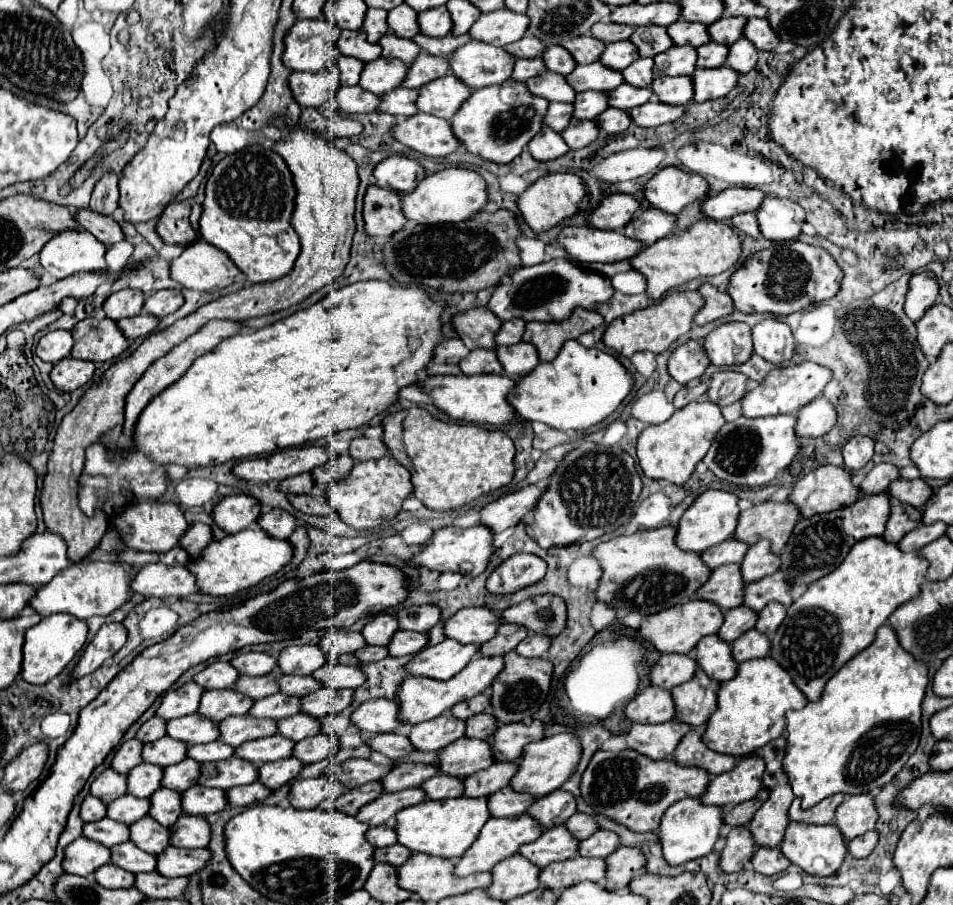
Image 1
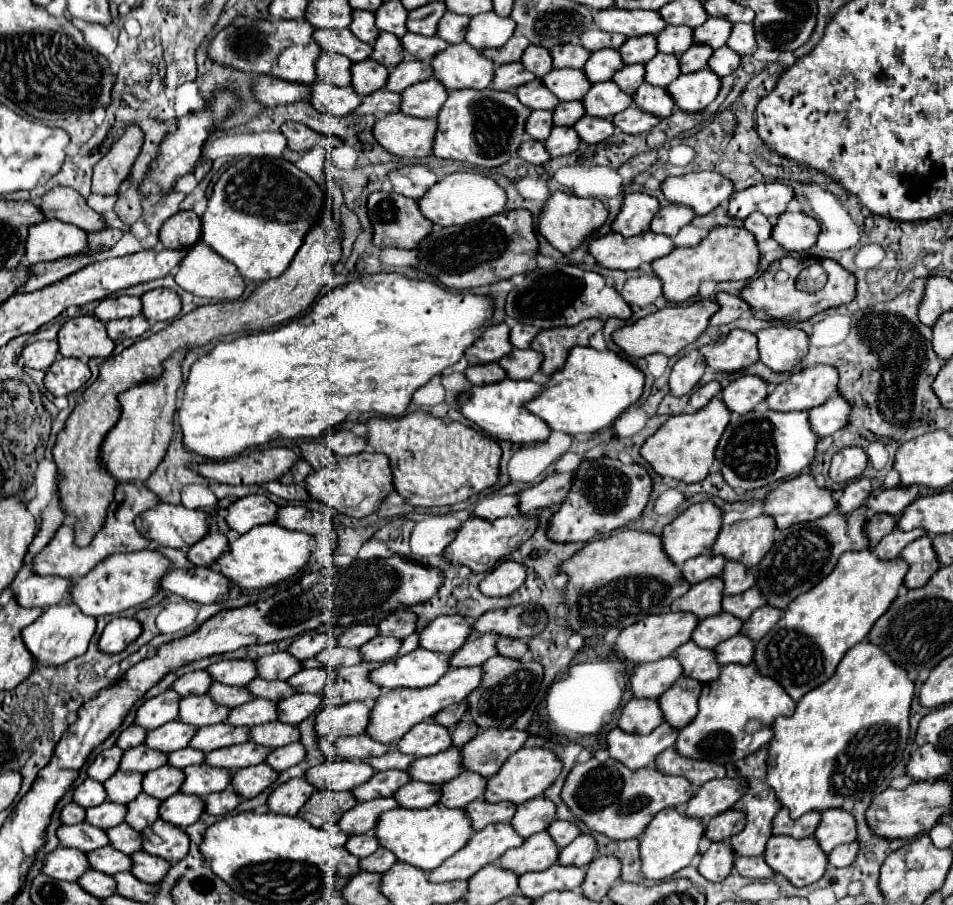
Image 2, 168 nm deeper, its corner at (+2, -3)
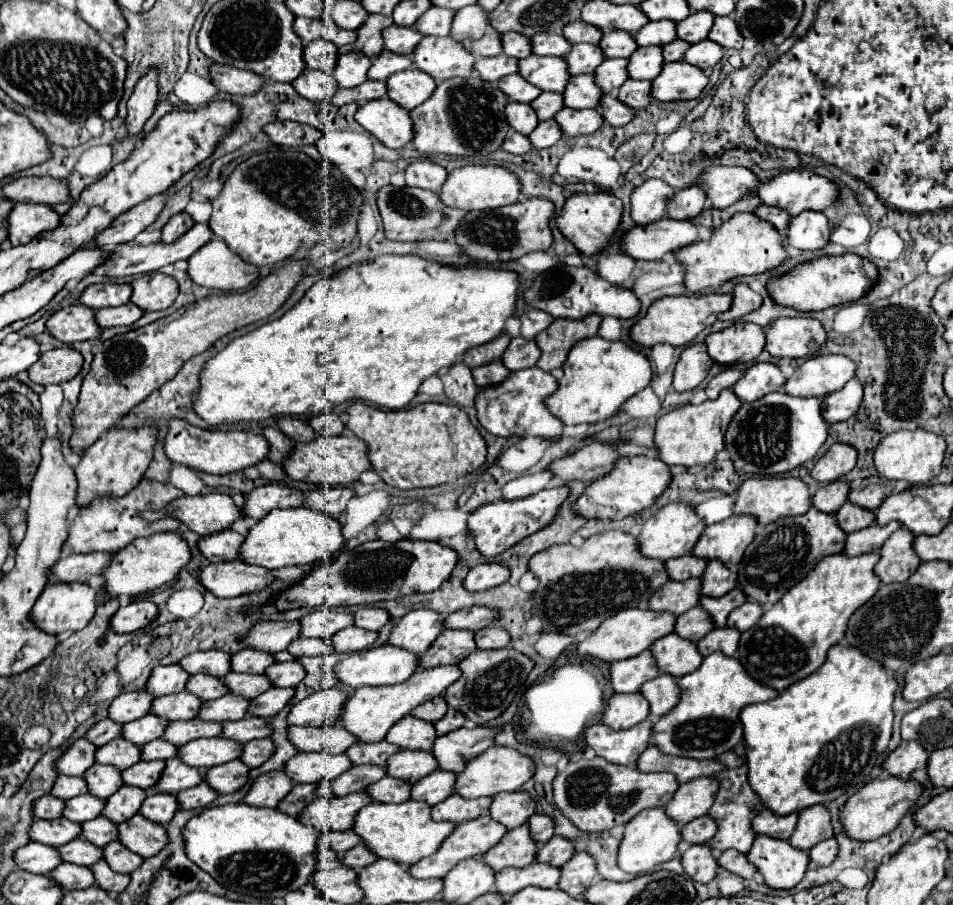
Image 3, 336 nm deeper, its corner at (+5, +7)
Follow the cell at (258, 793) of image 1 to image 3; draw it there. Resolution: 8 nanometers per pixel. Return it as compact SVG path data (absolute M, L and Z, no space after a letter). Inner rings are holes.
M197 784L193 788L181 790L177 794L177 804L181 810L191 810L191 808L205 808L217 798L217 792L209 784Z

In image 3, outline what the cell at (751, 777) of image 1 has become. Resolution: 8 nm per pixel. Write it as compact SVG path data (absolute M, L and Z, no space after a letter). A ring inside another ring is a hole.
M695 778L681 784L665 806L665 814L679 826L707 814L709 806L715 800L717 786L719 784L713 778Z

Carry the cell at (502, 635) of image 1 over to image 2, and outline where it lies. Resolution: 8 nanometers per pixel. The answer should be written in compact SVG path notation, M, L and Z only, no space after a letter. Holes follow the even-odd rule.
M470 634L468 642L460 648L460 652L454 652L450 658L452 666L482 666L488 658L496 656L496 642L500 640L500 634Z

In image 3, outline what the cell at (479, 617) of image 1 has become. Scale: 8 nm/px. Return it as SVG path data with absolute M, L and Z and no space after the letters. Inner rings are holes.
M413 610L399 618L387 638L387 644L423 654L443 632L443 616L433 610Z

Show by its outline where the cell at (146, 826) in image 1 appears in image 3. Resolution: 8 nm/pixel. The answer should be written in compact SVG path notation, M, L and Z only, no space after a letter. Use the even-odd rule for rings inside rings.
M97 816L97 818L81 824L81 838L103 848L105 844L117 840L117 824L105 820L103 816Z

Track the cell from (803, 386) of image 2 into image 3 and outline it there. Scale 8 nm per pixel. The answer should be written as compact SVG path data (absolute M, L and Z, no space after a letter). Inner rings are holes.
M827 354L805 360L785 384L791 396L817 396L823 398L837 392L855 376L855 364L843 354Z

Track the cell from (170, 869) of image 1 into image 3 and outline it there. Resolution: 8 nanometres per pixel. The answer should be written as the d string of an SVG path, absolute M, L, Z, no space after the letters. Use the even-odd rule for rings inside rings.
M113 840L107 846L103 846L103 858L109 864L109 868L113 868L113 872L119 874L131 874L143 862L141 856L129 852L123 844L119 844L119 840Z

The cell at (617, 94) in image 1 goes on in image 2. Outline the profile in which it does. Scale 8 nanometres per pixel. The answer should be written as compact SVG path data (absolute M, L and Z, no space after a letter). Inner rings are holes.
M612 80L600 82L590 88L590 92L584 96L584 108L586 114L598 116L598 118L612 118L614 114L626 110L632 106L632 96L624 94Z

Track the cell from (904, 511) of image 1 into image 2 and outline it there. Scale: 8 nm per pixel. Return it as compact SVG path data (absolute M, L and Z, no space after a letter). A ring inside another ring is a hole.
M874 514L874 516L870 516L868 526L866 526L866 532L868 532L868 538L870 538L870 548L874 548L884 536L894 532L896 522L898 522L898 518L890 516L890 514Z

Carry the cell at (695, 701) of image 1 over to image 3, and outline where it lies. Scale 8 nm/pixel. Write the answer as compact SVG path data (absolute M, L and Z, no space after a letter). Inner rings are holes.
M659 674L641 686L641 694L651 706L653 716L663 716L679 702L679 686L673 676Z

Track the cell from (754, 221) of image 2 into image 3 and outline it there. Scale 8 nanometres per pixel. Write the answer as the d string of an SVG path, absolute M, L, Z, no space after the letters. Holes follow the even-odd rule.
M761 206L761 208L755 210L755 214L763 220L771 222L779 232L785 232L787 226L789 226L789 220L791 220L791 216L785 210L775 208L775 206Z

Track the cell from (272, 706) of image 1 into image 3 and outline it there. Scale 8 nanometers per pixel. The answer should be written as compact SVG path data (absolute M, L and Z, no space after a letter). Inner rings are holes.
M231 692L213 700L203 702L199 718L205 722L225 722L225 720L241 720L247 712L249 700L243 696L233 696Z

